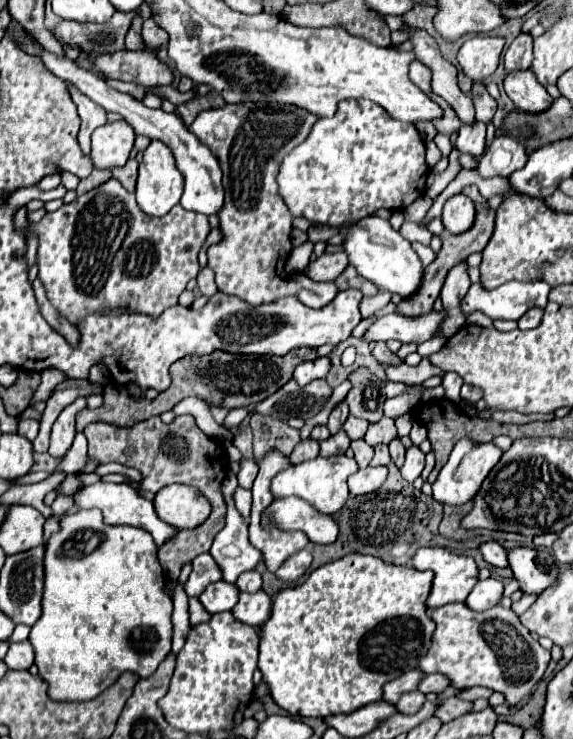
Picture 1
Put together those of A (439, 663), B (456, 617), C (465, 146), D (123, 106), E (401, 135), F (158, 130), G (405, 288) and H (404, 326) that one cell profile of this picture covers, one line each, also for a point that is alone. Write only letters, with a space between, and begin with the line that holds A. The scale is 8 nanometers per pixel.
A B
C
D F
E
G
H

